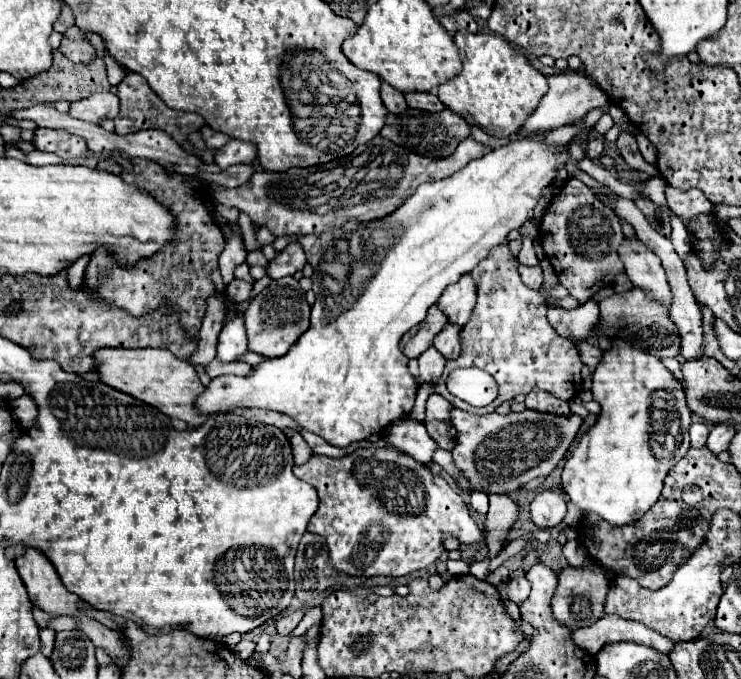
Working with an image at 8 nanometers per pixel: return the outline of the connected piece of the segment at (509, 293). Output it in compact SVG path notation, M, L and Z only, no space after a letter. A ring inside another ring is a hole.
M507 244L495 246L489 256L475 266L471 276L477 282L477 304L473 308L471 320L461 330L461 354L457 360L445 364L443 376L439 380L433 380L435 392L445 396L453 406L471 414L493 412L499 404L513 400L517 394L529 394L533 388L547 390L561 400L569 400L581 390L583 362L577 348L571 340L555 334L555 328L547 320L545 300L537 290L523 286L517 266L519 262ZM465 366L487 370L497 380L499 394L489 406L475 408L445 392L445 378L449 372Z

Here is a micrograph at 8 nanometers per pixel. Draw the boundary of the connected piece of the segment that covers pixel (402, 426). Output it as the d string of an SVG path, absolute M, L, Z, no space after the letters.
M401 418L399 422L393 422L385 432L385 440L395 450L415 458L421 464L427 464L433 456L433 450L437 448L423 422L417 422L413 418Z

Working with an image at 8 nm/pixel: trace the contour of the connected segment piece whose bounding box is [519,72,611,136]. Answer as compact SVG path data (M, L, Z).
M567 72L567 74L559 74L559 76L547 76L547 80L549 80L547 94L541 98L539 106L533 110L533 114L519 128L519 132L523 136L535 136L535 134L545 134L545 132L557 130L561 126L579 122L593 108L609 110L609 106L611 106L609 98L603 94L603 90L583 74Z

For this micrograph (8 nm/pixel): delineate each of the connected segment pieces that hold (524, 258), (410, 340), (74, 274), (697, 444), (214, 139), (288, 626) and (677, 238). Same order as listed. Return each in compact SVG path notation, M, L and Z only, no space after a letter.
M530 238L523 239L523 248L521 248L518 261L527 266L535 266L539 264L539 258L535 254L535 246L533 246L533 240Z
M431 306L427 310L427 318L417 324L415 328L411 328L403 338L401 338L401 348L403 354L407 358L419 358L421 352L425 352L431 344L433 338L447 326L447 316L441 314L441 310L435 306Z
M81 256L81 258L77 258L77 262L71 264L71 268L69 268L69 272L67 272L67 278L69 278L69 284L71 284L73 288L83 282L83 274L85 274L87 264L89 264L89 256Z
M693 422L689 428L689 434L691 434L691 448L703 448L707 434L709 434L709 428L703 422Z
M203 126L203 128L201 128L201 134L203 134L203 140L205 140L207 148L221 148L223 144L227 144L227 142L231 140L227 134L217 132L217 130L213 130L211 126Z
M295 610L295 612L287 614L287 616L281 616L281 618L277 620L277 632L279 632L281 636L291 634L291 632L295 630L295 626L301 622L301 618L303 618L303 612L301 612L301 610Z
M671 212L671 220L673 220L673 234L671 234L671 242L673 242L673 246L675 246L675 252L685 260L685 252L687 250L691 250L691 240L689 240L689 234L687 234L687 230L685 230L685 226L683 226L683 222Z

